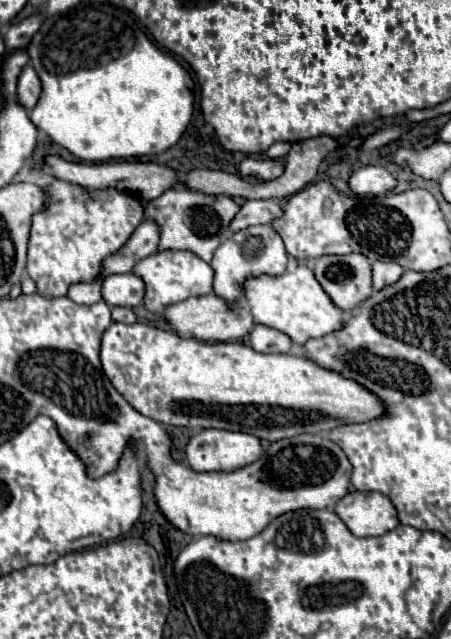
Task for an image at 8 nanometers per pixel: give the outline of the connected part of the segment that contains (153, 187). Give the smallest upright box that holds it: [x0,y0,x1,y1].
[42,155,178,203]

